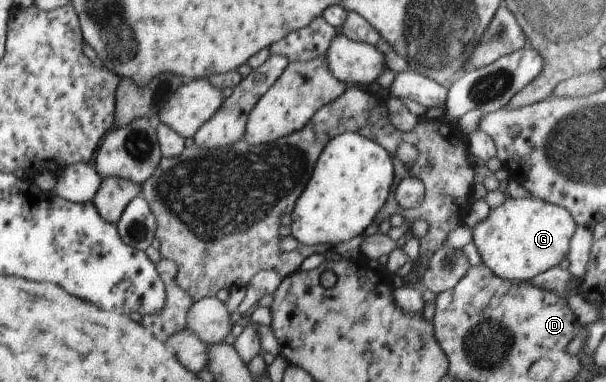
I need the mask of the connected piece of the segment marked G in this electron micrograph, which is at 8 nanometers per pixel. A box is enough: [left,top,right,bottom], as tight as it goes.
[472,197,576,281]

